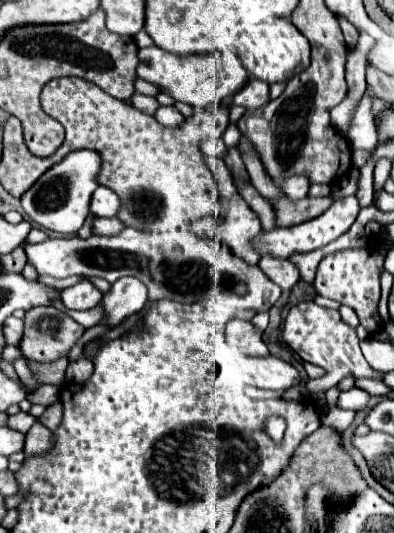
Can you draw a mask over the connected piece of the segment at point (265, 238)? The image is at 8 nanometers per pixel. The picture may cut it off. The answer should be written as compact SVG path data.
M347 196L347 198L341 198L341 200L335 200L331 204L331 208L327 212L323 212L319 218L313 218L313 220L307 220L303 224L297 224L297 226L291 226L291 228L277 228L272 231L262 230L253 240L253 245L262 258L265 255L271 255L274 257L281 257L289 259L291 254L295 252L311 252L311 250L317 250L333 240L337 240L341 234L345 234L351 224L355 222L357 214L359 214L361 206L357 202L355 196Z

